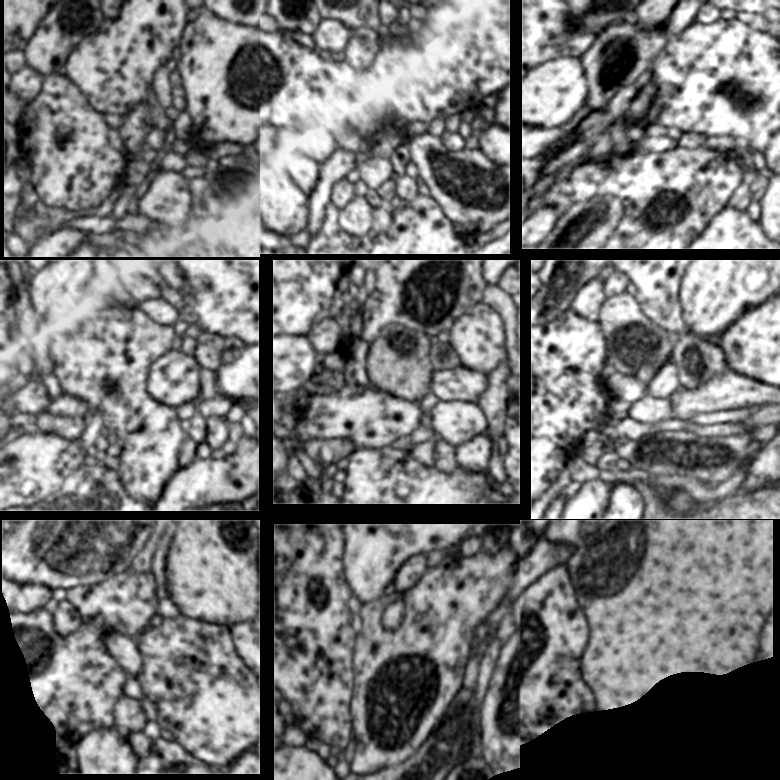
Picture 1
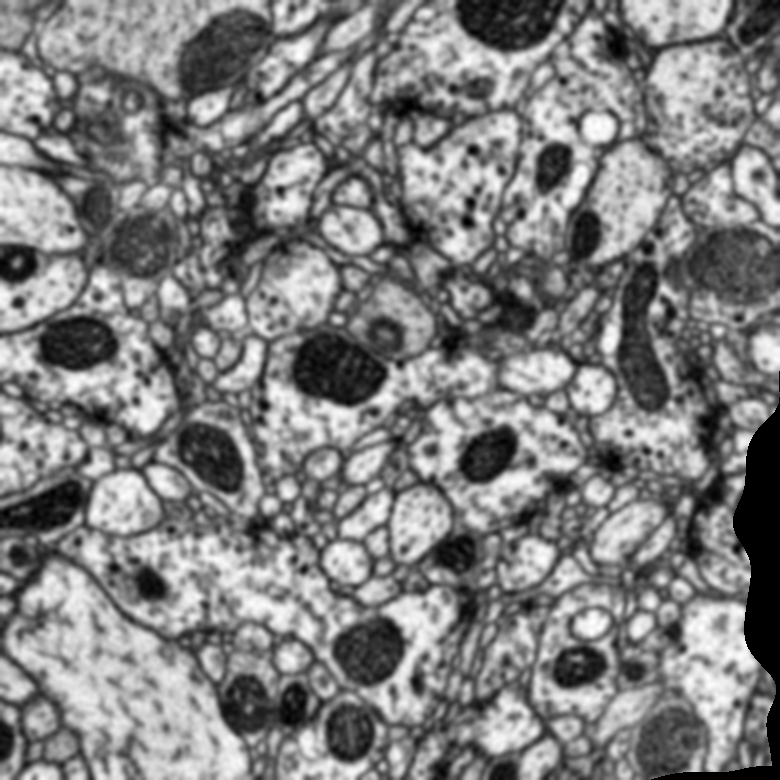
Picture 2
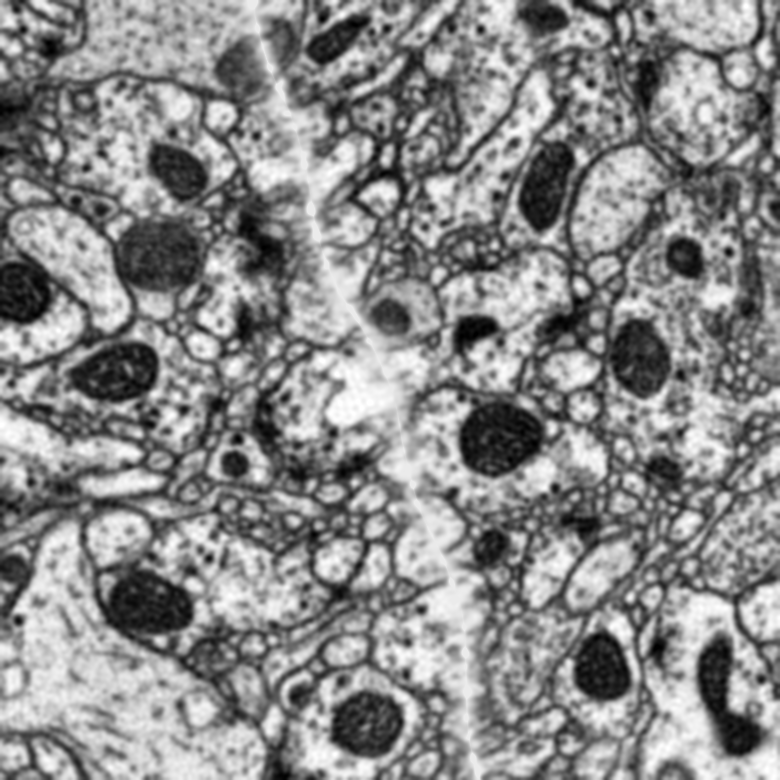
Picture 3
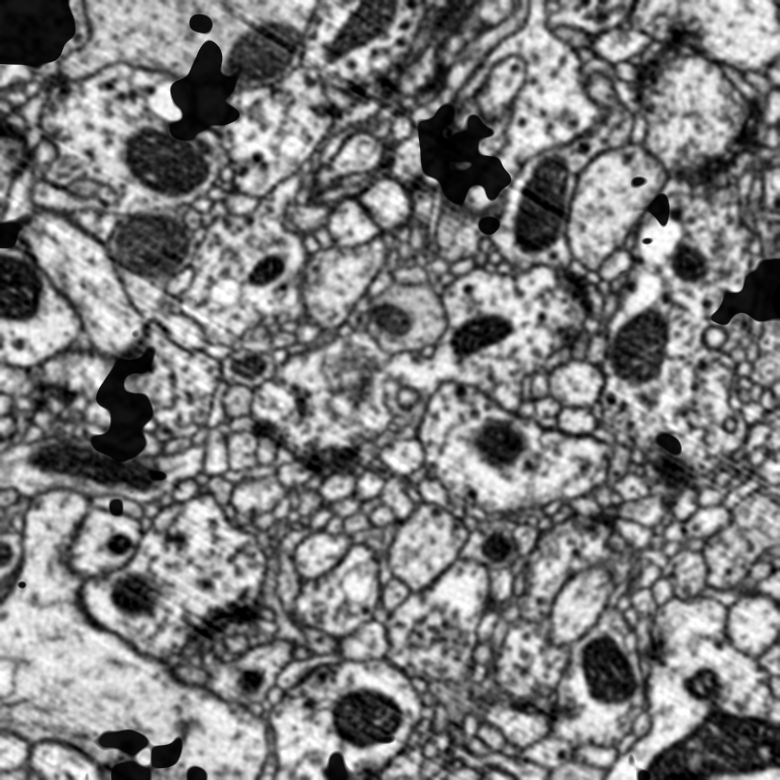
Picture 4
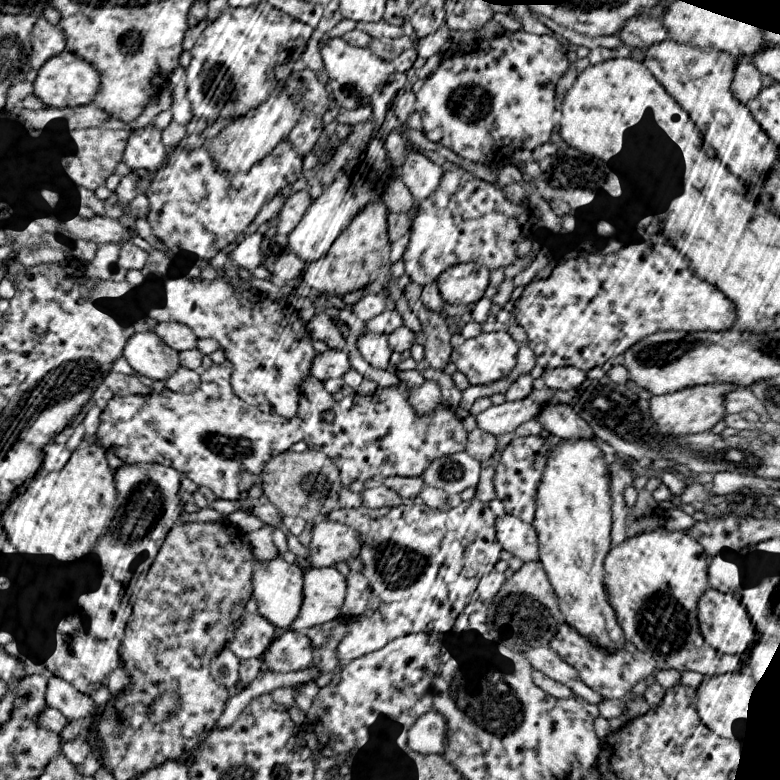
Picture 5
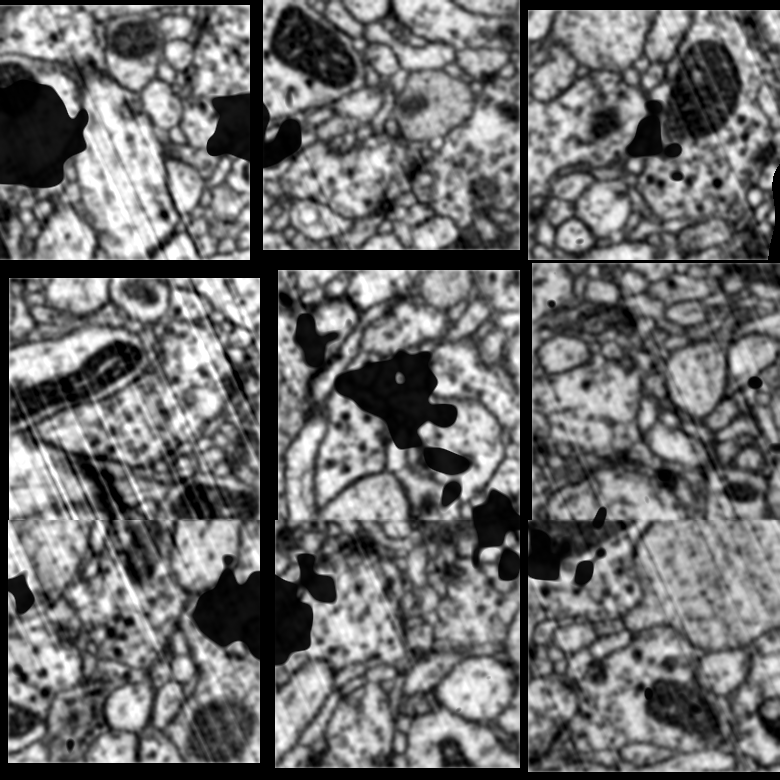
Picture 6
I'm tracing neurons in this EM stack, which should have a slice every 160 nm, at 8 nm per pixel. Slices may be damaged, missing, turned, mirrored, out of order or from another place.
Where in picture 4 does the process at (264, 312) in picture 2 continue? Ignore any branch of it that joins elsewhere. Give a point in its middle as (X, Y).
(334, 279)

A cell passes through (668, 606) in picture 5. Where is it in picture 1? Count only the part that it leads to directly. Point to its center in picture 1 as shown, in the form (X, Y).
(738, 269)

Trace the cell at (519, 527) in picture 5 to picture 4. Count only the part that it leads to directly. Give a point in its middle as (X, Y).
(185, 332)

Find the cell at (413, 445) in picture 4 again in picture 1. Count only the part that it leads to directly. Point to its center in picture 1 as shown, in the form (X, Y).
(356, 219)

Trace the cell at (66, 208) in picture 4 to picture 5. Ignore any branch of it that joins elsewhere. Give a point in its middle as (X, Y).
(546, 659)

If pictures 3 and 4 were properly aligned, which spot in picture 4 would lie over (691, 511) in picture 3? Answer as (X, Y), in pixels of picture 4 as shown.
(693, 517)

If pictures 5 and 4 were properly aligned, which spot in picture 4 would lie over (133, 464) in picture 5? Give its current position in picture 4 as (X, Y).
(558, 272)

